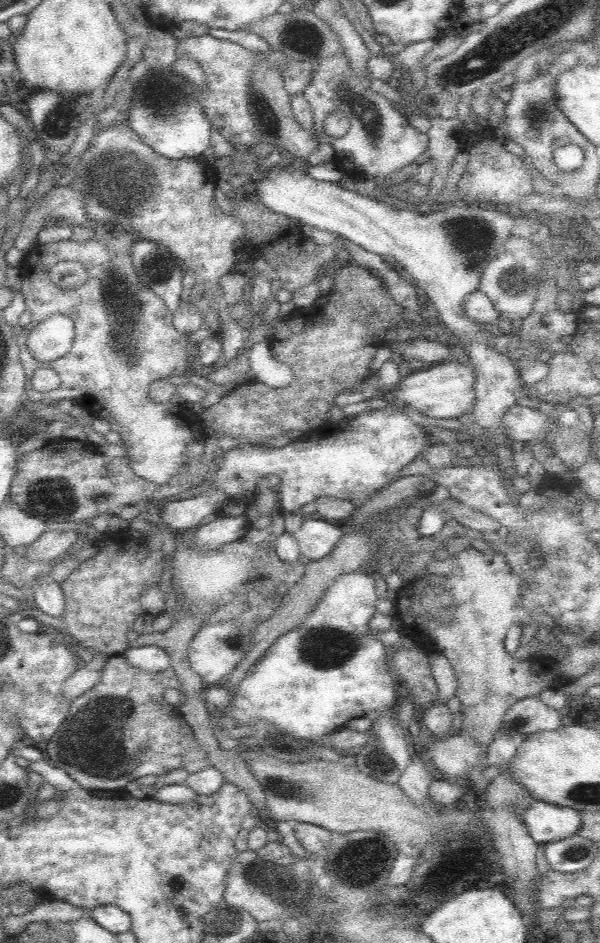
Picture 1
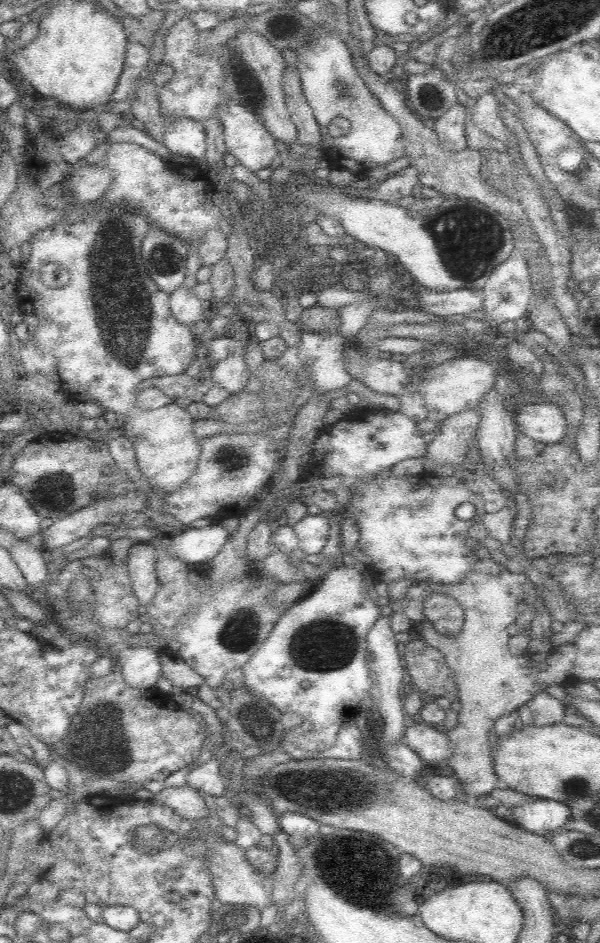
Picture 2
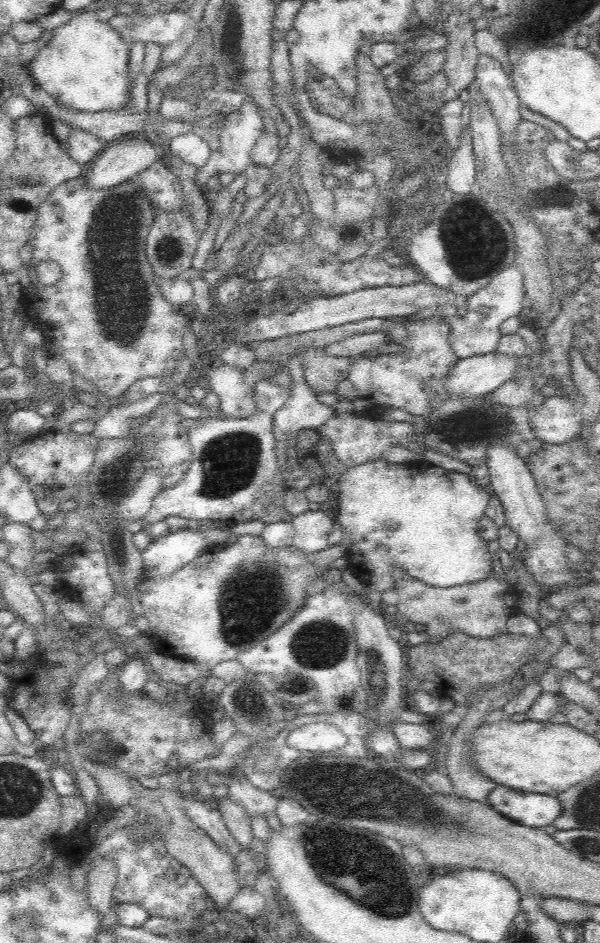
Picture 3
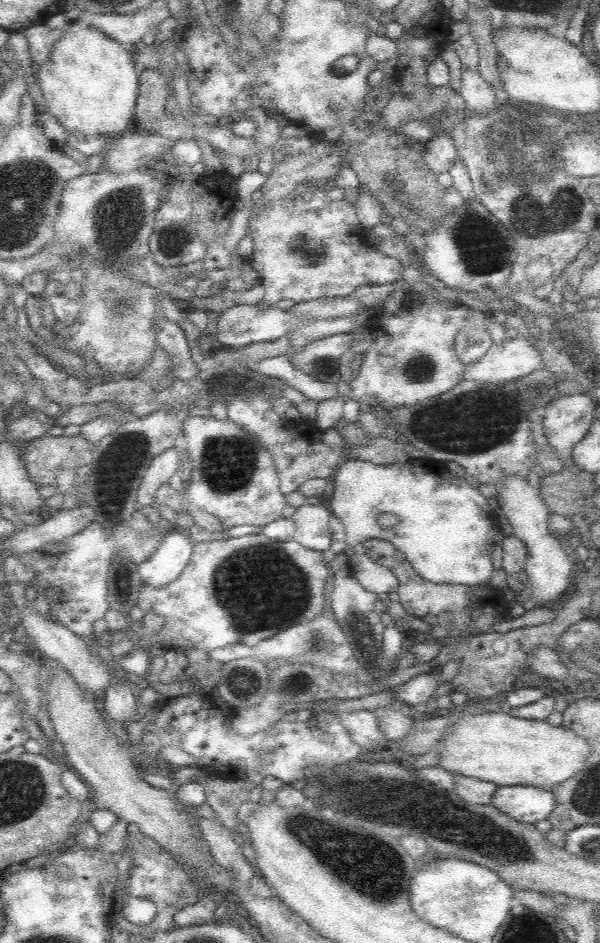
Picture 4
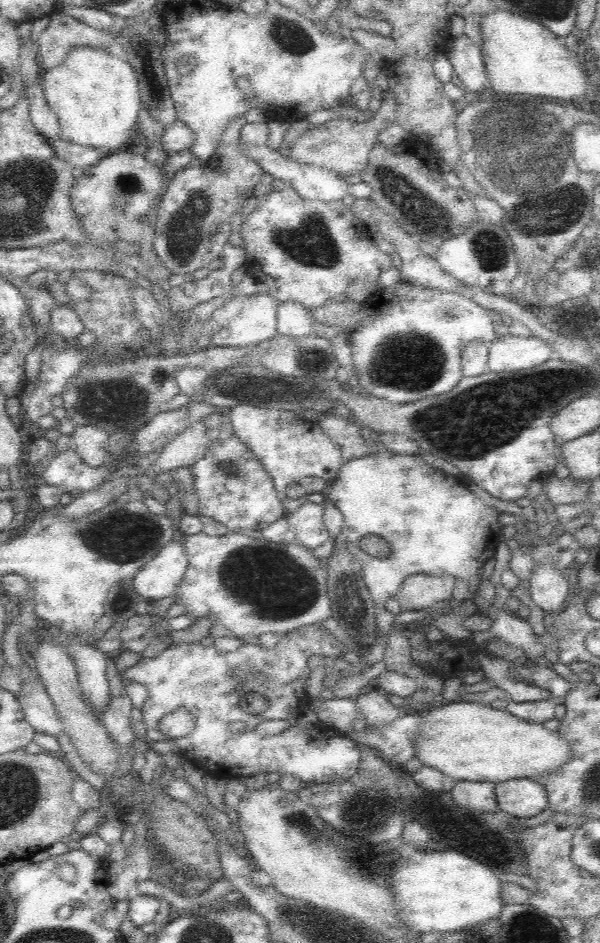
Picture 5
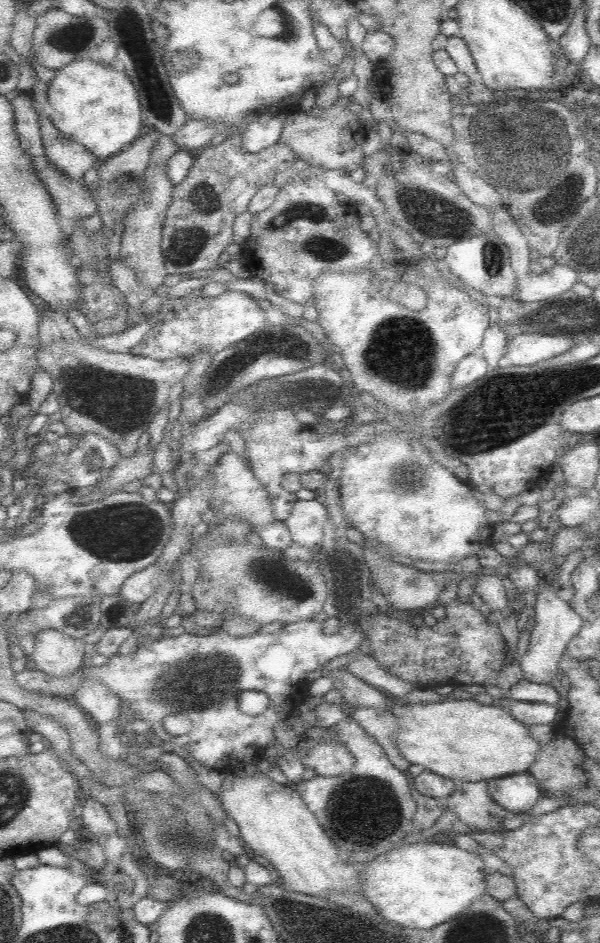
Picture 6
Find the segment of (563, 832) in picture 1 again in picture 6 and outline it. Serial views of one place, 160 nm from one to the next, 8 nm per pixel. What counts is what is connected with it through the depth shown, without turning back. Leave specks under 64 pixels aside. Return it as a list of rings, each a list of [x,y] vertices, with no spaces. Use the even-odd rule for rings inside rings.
[[[528,770],[487,781],[490,796],[501,808],[515,814],[528,814],[541,796],[537,780]]]

